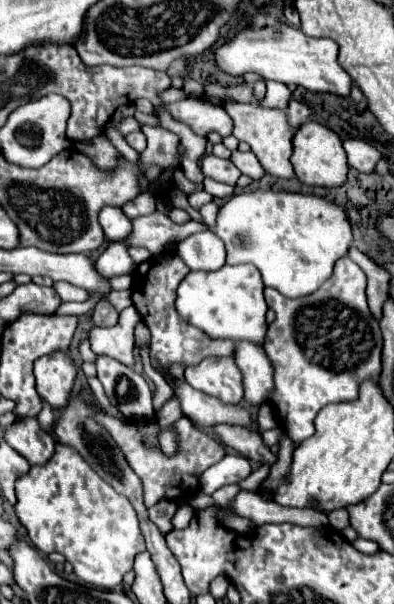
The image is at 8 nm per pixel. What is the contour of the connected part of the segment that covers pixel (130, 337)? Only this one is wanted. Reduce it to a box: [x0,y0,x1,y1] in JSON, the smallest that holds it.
[90,306,140,366]

